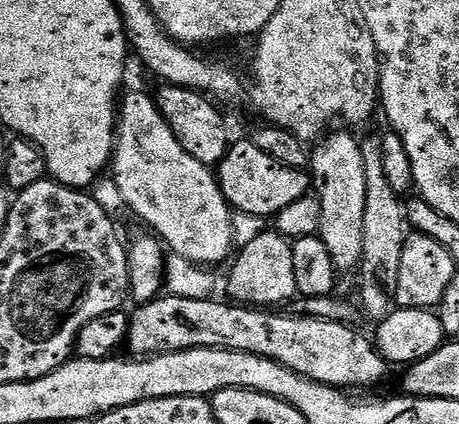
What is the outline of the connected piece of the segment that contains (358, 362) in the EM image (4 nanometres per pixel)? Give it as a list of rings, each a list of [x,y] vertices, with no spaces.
[[[160,296],[154,298],[152,302],[145,302],[136,305],[134,308],[135,315],[130,315],[127,324],[127,337],[125,346],[131,350],[130,353],[135,356],[150,356],[153,354],[168,354],[169,352],[181,352],[182,350],[192,350],[193,348],[225,348],[233,352],[253,352],[253,356],[263,356],[269,360],[273,360],[277,364],[281,364],[285,369],[293,371],[295,374],[301,375],[303,378],[308,378],[314,382],[319,382],[323,386],[334,386],[336,388],[348,388],[347,386],[367,386],[370,382],[379,382],[386,376],[389,370],[389,364],[383,357],[380,356],[378,350],[375,349],[372,339],[367,338],[363,334],[355,334],[355,330],[351,324],[347,322],[334,322],[333,320],[325,320],[324,318],[309,318],[306,316],[298,316],[294,318],[291,314],[270,314],[272,312],[267,308],[252,308],[246,304],[236,304],[234,301],[226,300],[227,302],[215,302],[214,297],[207,299],[181,299],[168,296]]]

